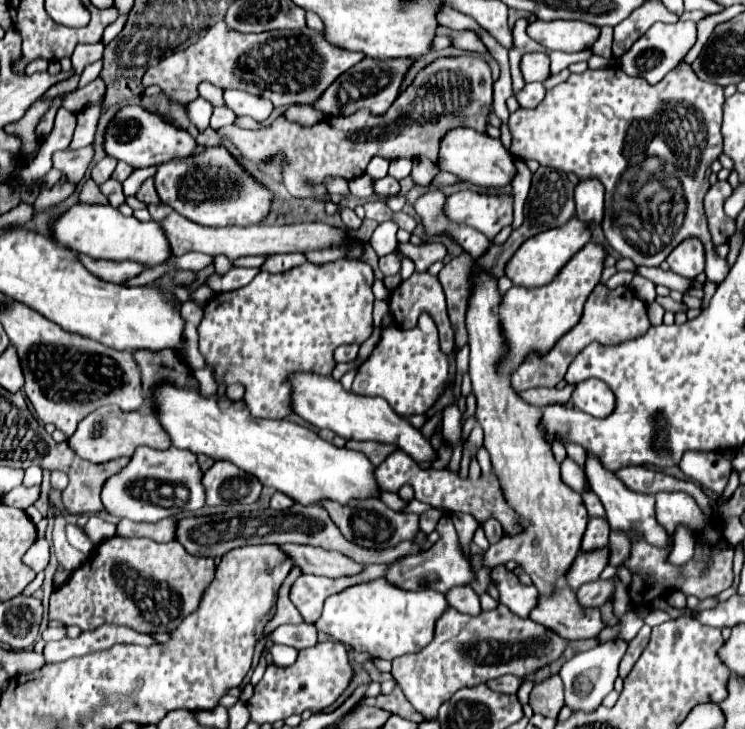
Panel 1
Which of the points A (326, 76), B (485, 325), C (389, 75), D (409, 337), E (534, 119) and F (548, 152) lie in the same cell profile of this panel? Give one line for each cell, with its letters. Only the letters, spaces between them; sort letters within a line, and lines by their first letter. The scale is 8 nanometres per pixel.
A
B
C
D
E F

